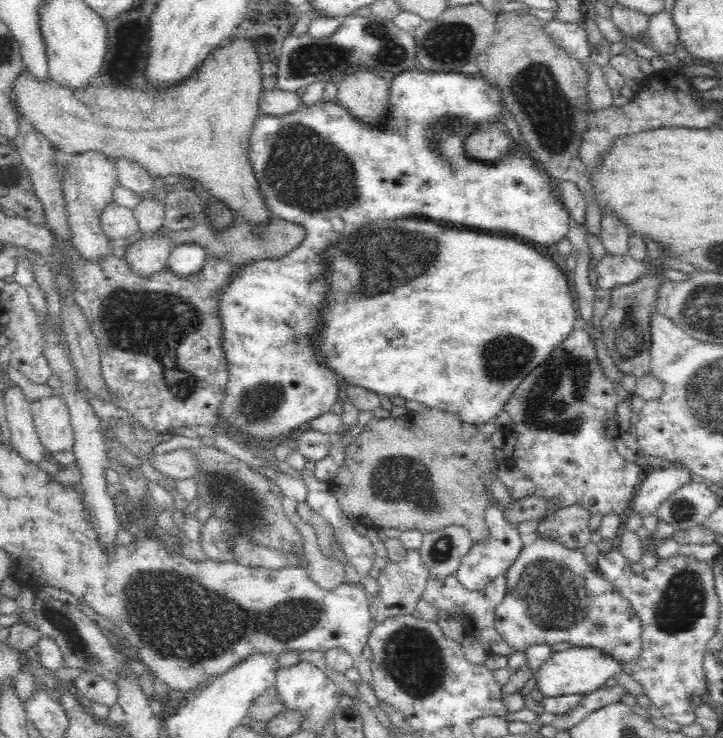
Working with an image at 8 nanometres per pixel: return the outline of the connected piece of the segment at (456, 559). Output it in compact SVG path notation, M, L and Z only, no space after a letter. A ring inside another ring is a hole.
M449 525L432 533L424 533L419 551L422 564L429 568L432 578L444 578L456 572L463 556L472 548L474 541L470 531L461 525Z

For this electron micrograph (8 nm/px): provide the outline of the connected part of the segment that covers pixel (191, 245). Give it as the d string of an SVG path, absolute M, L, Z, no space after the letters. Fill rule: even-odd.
M189 242L175 245L167 259L167 266L175 276L188 280L199 272L206 259L206 248L196 242Z

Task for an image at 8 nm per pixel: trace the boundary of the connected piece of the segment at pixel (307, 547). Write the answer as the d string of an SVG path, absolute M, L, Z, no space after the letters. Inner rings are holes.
M282 496L282 504L285 513L293 526L300 531L304 544L302 550L305 551L306 572L310 578L320 588L332 590L344 582L346 573L343 569L344 565L334 558L334 556L326 555L320 550L317 544L317 535L314 528L310 524L306 524L298 517L296 513L296 500L289 496Z

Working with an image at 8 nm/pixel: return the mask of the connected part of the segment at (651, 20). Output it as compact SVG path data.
M662 8L656 14L648 17L647 33L650 35L650 45L654 51L664 54L676 52L678 46L678 29L674 24L671 11Z

